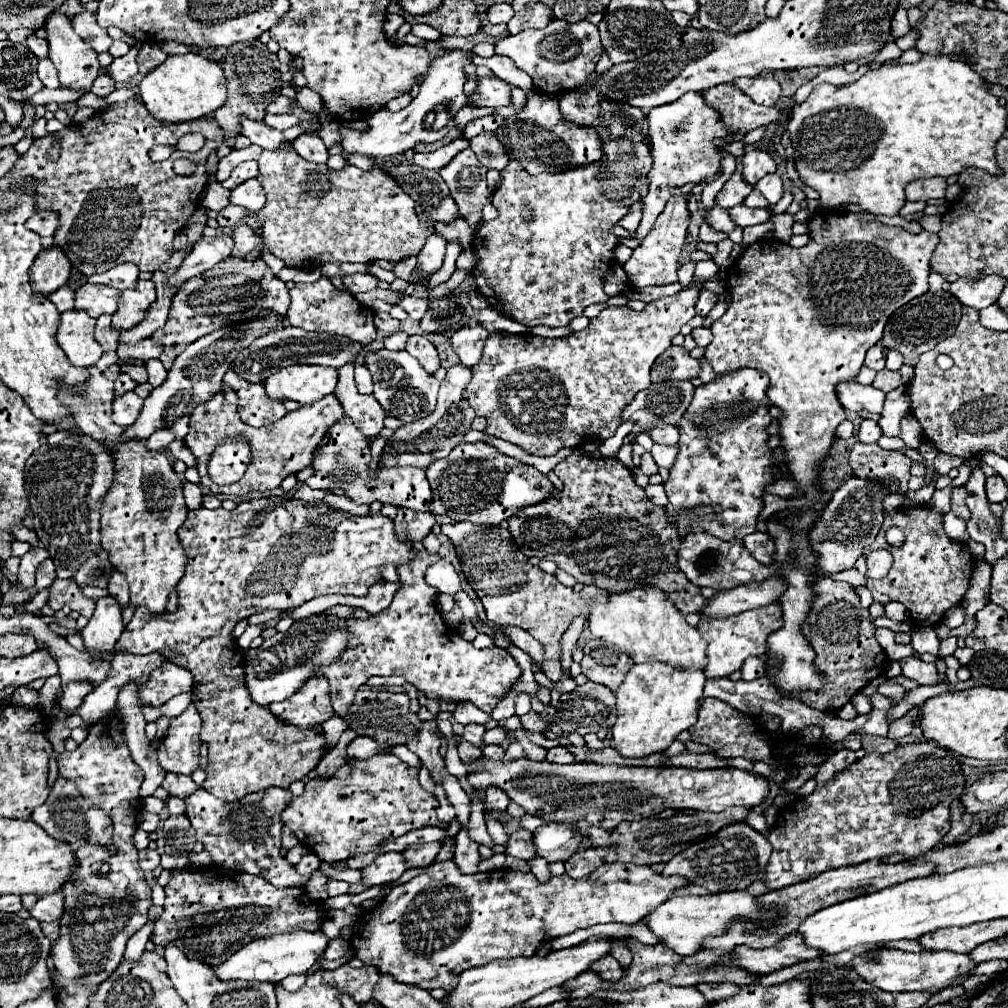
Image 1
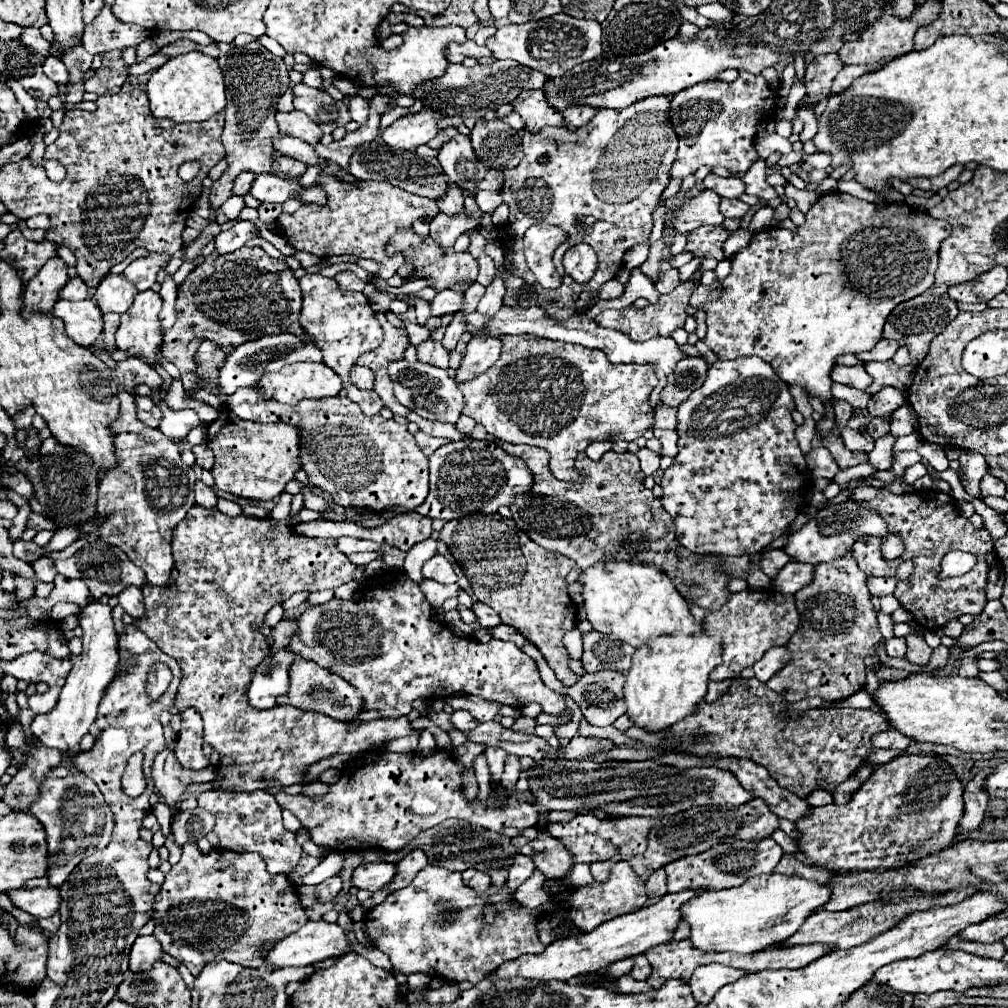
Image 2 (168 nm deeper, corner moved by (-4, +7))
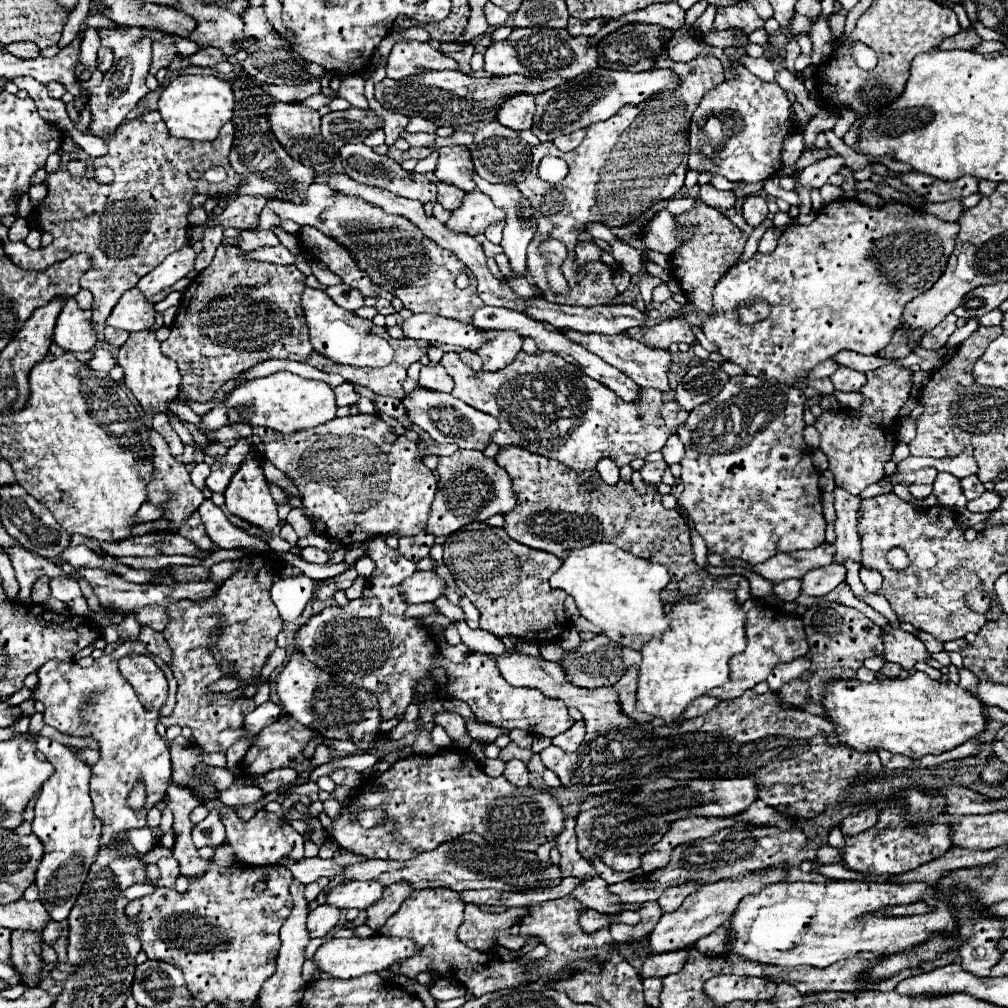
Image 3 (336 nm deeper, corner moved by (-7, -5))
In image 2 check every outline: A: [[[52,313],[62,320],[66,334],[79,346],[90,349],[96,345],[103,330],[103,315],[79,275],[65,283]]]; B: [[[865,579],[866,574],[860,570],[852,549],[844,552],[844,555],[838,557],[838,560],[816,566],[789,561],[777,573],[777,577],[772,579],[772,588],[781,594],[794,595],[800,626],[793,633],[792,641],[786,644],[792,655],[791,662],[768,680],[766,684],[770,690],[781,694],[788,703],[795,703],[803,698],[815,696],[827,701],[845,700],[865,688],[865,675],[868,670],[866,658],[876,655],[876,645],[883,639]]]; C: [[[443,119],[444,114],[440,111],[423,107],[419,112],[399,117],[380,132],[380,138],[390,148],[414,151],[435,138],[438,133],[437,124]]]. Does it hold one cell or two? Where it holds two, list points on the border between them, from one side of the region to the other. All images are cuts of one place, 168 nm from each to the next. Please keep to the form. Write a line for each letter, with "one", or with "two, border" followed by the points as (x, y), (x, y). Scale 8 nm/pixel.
A: two, border (90, 298), (87, 297), (82, 300), (60, 299)
B: two, border (815, 566), (810, 582), (793, 594)
C: one

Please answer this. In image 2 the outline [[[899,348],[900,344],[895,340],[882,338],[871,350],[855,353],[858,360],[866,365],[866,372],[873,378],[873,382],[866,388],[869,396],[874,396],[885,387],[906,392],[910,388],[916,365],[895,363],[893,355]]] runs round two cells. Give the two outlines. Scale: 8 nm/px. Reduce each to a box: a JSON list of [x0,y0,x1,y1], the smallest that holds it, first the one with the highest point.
[[855,338,900,364],[865,359,916,396]]

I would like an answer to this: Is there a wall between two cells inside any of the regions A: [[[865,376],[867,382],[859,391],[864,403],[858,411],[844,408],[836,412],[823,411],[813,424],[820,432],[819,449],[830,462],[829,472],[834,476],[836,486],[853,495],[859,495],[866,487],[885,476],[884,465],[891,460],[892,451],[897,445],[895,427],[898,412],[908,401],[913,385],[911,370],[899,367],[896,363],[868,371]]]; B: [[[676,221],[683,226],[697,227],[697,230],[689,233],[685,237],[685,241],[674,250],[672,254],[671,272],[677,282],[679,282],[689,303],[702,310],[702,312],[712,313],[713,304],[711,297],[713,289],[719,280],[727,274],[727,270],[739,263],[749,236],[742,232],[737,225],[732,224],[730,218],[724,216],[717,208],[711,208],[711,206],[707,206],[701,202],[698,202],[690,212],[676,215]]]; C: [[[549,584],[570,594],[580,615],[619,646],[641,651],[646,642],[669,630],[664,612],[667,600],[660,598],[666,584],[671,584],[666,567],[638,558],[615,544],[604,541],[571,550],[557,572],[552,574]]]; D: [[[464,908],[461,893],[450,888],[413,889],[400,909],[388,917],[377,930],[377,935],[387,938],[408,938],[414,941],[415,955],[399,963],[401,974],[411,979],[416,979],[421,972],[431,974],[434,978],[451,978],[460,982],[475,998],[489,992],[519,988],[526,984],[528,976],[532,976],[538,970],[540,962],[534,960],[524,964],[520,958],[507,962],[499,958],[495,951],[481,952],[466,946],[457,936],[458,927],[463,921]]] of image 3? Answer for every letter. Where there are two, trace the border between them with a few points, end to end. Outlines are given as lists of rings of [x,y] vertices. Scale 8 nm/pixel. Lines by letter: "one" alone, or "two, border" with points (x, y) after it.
A: one
B: one
C: one
D: one

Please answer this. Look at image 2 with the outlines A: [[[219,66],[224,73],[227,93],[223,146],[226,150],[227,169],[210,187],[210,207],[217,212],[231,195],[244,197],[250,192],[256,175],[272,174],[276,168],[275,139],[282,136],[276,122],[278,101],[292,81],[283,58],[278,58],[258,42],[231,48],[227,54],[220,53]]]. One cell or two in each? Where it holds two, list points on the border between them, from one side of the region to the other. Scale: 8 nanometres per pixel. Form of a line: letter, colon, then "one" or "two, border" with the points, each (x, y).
A: two, border (255, 175), (251, 171), (243, 171), (233, 182), (230, 190), (232, 194)

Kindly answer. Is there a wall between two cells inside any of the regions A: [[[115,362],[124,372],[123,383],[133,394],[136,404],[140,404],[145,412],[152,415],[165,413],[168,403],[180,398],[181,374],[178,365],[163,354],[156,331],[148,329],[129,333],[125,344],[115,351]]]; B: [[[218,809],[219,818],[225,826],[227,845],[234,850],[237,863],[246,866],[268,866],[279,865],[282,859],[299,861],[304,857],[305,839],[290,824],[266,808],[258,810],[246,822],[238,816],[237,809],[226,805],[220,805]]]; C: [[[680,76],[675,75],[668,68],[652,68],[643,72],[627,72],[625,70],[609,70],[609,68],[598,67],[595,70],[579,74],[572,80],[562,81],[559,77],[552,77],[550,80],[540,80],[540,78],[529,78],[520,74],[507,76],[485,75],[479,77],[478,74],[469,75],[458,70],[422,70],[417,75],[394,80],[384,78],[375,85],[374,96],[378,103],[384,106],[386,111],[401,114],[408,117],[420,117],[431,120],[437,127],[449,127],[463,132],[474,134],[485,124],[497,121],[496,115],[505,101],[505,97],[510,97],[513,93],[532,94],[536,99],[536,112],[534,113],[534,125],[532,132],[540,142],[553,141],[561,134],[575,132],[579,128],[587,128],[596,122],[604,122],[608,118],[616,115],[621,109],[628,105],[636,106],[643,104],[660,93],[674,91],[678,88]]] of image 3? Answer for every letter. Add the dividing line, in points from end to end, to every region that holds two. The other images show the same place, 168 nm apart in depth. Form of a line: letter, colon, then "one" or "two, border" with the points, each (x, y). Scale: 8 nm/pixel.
A: one
B: one
C: two, border (563, 81), (549, 89), (535, 96)

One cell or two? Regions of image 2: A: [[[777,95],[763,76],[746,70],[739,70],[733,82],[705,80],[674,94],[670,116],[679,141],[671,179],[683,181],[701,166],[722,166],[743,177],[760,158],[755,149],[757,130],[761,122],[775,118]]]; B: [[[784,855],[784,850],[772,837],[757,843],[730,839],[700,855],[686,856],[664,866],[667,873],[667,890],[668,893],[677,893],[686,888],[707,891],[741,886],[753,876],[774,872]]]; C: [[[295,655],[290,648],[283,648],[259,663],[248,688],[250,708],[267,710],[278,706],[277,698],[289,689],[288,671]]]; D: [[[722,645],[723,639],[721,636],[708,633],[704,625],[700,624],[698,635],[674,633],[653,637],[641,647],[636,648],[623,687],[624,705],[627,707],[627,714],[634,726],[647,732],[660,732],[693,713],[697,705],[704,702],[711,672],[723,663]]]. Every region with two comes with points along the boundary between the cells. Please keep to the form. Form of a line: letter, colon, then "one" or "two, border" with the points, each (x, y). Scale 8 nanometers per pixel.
A: one
B: one
C: one
D: one

